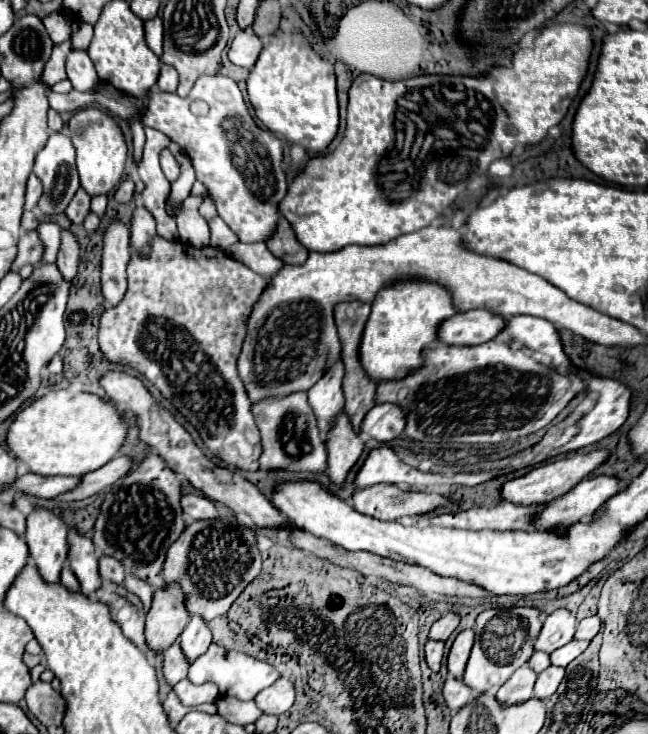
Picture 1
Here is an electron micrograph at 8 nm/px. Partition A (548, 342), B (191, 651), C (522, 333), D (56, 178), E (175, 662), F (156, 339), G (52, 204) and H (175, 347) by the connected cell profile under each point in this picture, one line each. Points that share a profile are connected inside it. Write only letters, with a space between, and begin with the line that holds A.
A C
B
D G
E
F H

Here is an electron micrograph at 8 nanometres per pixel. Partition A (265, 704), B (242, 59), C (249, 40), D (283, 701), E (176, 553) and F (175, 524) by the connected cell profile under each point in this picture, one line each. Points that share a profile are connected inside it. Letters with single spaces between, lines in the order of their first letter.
A D
B C
E
F

